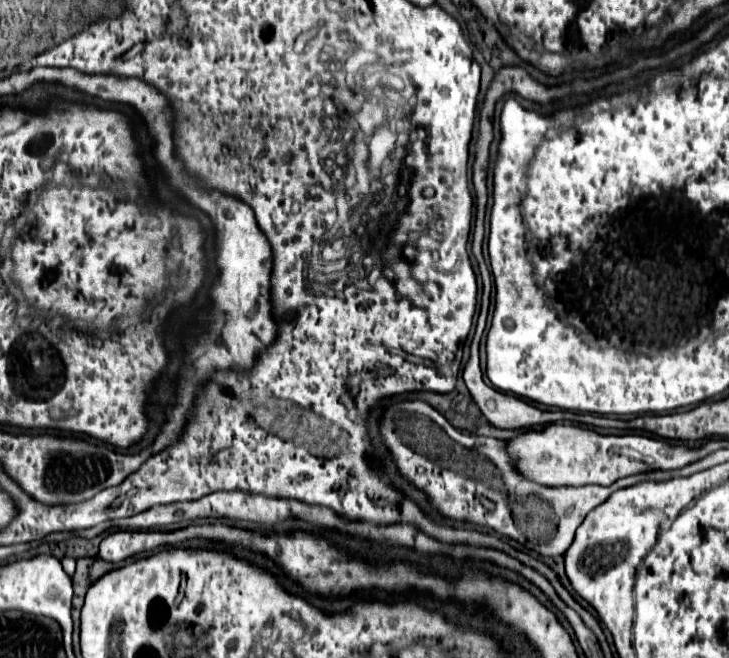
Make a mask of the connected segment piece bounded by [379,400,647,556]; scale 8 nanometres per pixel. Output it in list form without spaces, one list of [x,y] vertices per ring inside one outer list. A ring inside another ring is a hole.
[[[399,400],[387,404],[379,418],[379,434],[385,448],[391,452],[397,472],[417,490],[423,490],[429,504],[445,518],[491,528],[523,546],[525,532],[521,528],[527,528],[527,548],[537,550],[543,556],[565,554],[587,512],[603,504],[615,490],[643,482],[647,476],[647,472],[627,476],[607,488],[543,488],[529,484],[509,472],[509,456],[501,452],[501,440],[461,434],[441,412],[423,400]]]

